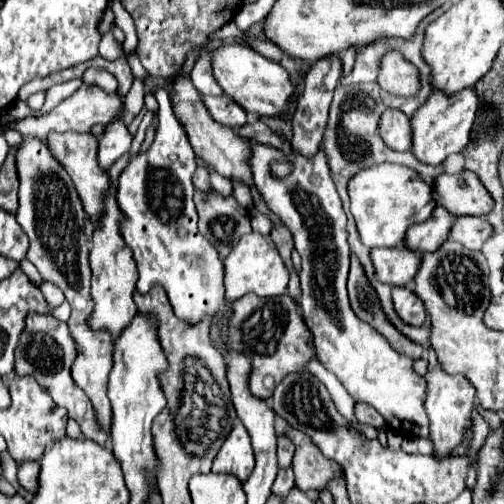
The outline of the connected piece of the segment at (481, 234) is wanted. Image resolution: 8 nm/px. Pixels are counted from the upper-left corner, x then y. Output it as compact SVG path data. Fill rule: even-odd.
M456 217L450 229L450 239L468 249L482 249L490 235L492 225L484 217Z

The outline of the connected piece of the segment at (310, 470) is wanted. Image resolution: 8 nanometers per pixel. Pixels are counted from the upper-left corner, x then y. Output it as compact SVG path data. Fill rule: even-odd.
M288 427L282 431L282 435L286 435L296 445L294 473L298 475L296 487L300 491L324 489L330 479L342 475L340 465L332 459L326 459L302 431Z

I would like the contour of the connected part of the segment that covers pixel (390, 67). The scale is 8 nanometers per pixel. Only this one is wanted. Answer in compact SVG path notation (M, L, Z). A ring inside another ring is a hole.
M388 51L380 63L378 85L392 95L414 95L420 85L418 69L400 51Z

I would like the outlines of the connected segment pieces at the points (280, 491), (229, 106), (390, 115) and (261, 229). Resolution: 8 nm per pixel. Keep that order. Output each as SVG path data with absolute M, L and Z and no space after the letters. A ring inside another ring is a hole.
M288 467L288 469L280 469L280 471L278 471L278 477L276 477L274 485L272 485L272 493L274 493L276 497L284 499L284 495L286 495L292 487L294 487L294 473L292 473L292 469L290 469L290 467Z
M202 97L210 117L222 125L228 125L228 127L242 127L246 123L246 111L236 105L236 103L230 103L226 97Z
M388 107L378 123L380 137L388 147L396 151L408 151L412 147L412 129L410 129L410 119L400 111Z
M252 209L252 229L254 231L258 231L258 233L264 233L264 235L270 235L270 231L272 231L272 221L262 213L260 215L260 211L258 209Z

